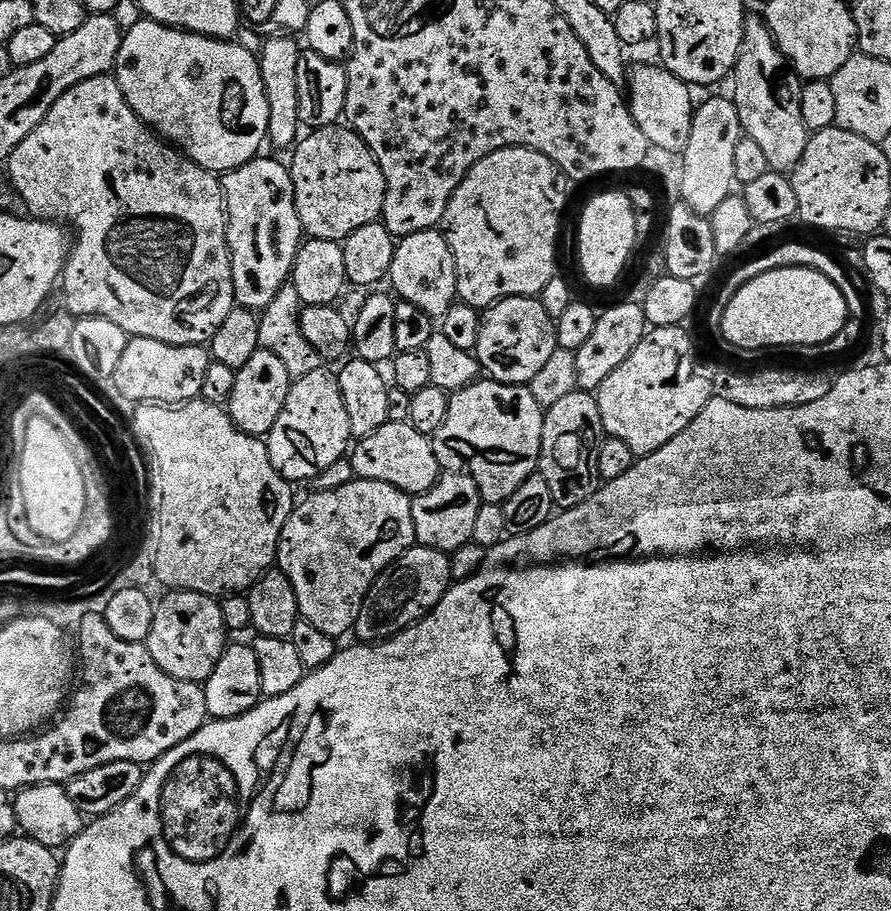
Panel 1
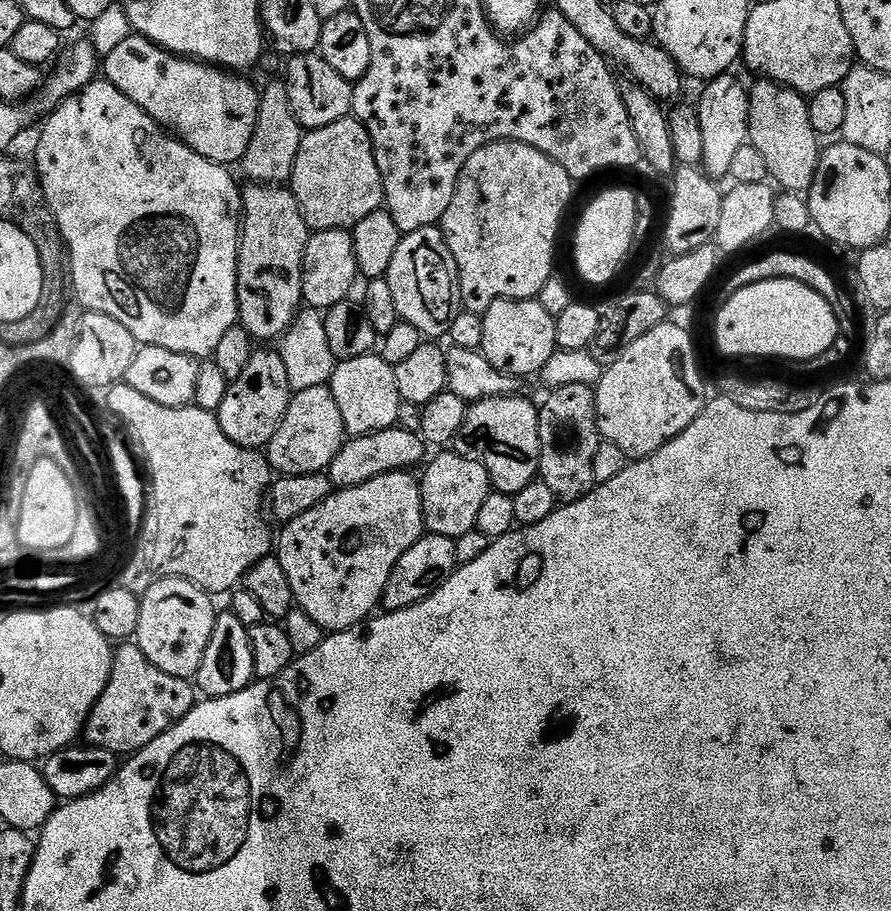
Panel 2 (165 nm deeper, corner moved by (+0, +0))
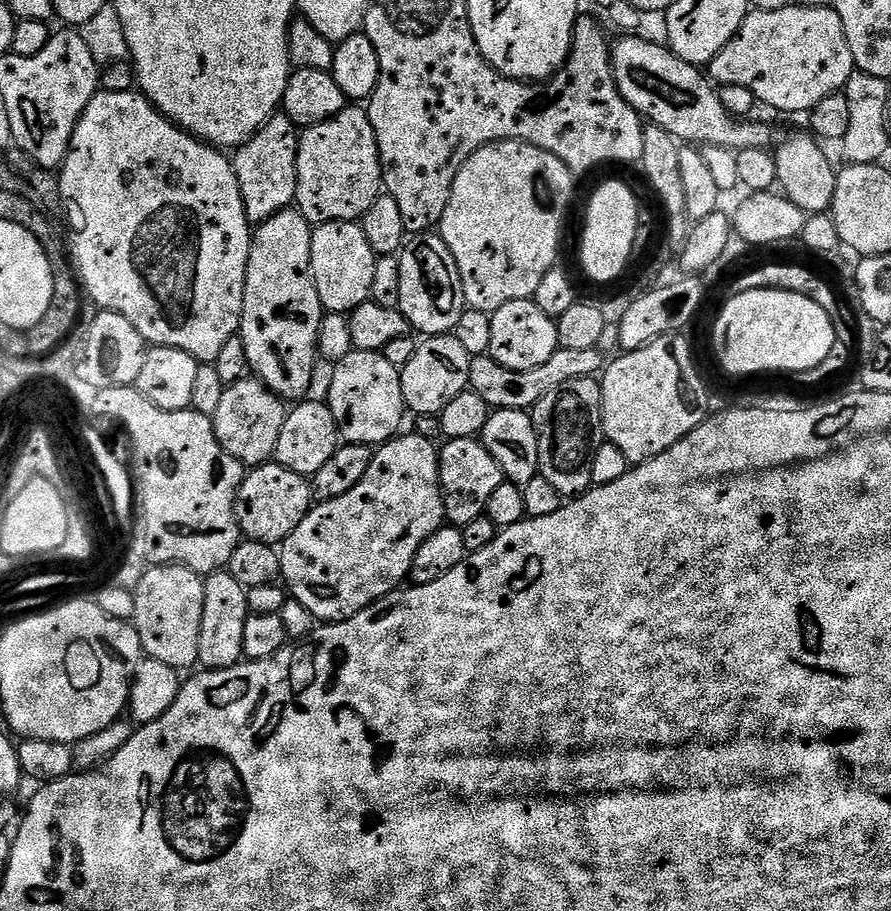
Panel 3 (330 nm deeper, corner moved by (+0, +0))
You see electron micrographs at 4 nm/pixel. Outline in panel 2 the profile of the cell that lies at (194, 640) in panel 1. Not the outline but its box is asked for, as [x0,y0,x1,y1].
[134,576,218,681]

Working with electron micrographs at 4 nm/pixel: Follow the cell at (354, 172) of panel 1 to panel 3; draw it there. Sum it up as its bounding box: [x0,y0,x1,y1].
[295,107,381,224]

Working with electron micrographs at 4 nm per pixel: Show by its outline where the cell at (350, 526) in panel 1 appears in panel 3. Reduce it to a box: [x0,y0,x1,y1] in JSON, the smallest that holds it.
[279,435,445,621]

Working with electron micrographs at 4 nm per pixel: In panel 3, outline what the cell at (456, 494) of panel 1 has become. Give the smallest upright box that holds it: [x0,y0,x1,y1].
[439,438,506,526]

